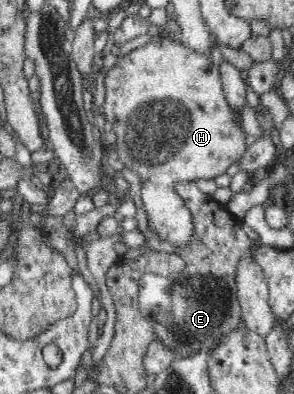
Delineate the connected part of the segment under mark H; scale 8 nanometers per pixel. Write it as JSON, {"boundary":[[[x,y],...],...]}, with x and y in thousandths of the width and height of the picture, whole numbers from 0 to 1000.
{"boundary":[[[520,94],[507,107],[480,119],[446,119],[446,129],[432,129],[429,140],[401,140],[395,160],[378,160],[378,170],[364,170],[364,180],[350,180],[350,251],[347,289],[364,310],[378,312],[378,322],[395,338],[395,365],[381,381],[395,383],[408,409],[452,437],[480,442],[483,459],[483,510],[490,530],[503,548],[503,566],[517,576],[524,591],[537,591],[554,609],[595,617],[605,627],[636,627],[636,617],[650,617],[650,607],[663,604],[663,579],[656,579],[656,548],[636,536],[626,515],[588,492],[595,467],[622,457],[667,459],[673,454],[731,454],[738,444],[759,444],[793,419],[799,409],[833,388],[833,343],[813,310],[799,305],[799,287],[786,279],[786,266],[772,259],[769,241],[759,231],[755,203],[748,201],[748,180],[741,165],[718,165],[714,142],[667,132],[656,122],[639,122],[609,102],[578,102],[575,96]]]}

